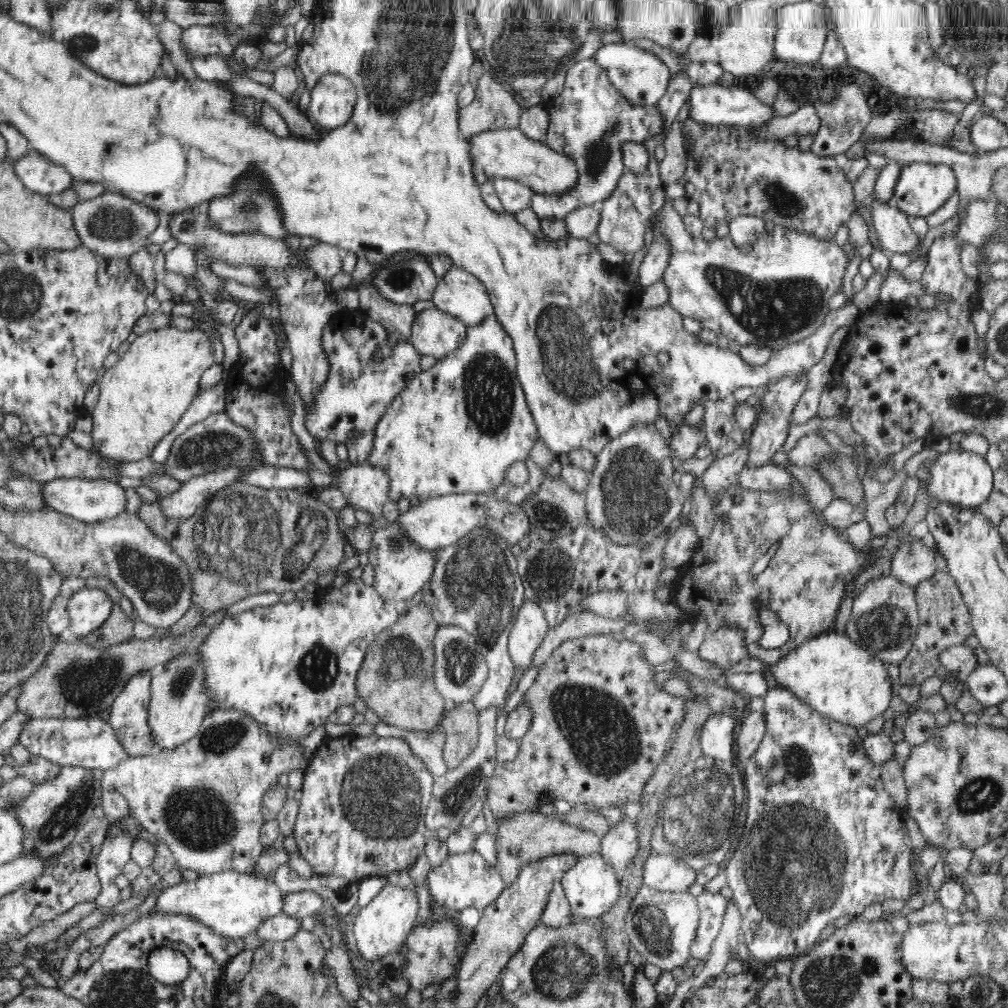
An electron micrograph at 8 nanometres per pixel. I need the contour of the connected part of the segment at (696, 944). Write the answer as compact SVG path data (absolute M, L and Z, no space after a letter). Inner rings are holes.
M704 891L697 897L699 926L690 946L690 956L699 961L708 956L723 924L728 900L721 893Z

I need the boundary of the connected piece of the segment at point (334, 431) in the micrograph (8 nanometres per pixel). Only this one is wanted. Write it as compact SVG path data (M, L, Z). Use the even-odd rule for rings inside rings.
M339 307L332 315L329 323L324 327L321 343L323 351L326 353L328 365L330 365L330 374L326 382L320 386L314 398L314 408L306 416L306 429L317 441L328 439L337 444L345 443L348 450L347 464L361 464L367 462L367 456L374 447L374 438L376 436L376 426L382 420L390 404L394 402L396 396L404 391L404 388L410 384L418 374L422 374L420 366L421 355L414 348L410 340L398 340L391 349L391 356L382 358L380 361L373 360L376 348L382 345L387 339L387 332L379 322L372 320L362 308L352 310ZM354 431L362 433L360 438L353 438Z

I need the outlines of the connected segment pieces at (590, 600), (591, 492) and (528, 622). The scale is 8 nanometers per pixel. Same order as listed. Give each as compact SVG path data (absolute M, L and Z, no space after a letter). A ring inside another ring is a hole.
M623 589L596 592L580 600L582 610L593 615L606 617L611 620L620 620L628 614L628 592Z
M638 422L595 457L594 470L582 492L586 497L585 519L589 526L603 530L612 543L640 547L678 521L686 499L672 477L675 470L670 446L654 424Z
M525 598L516 612L513 627L505 638L509 657L515 670L526 670L532 664L532 656L548 634L549 624L543 608Z

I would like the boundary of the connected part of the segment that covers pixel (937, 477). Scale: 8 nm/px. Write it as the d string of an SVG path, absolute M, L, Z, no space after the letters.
M954 448L940 456L932 463L929 469L930 477L921 484L927 484L927 491L930 500L948 502L949 504L960 506L964 510L980 507L988 498L992 491L993 471L985 459L985 455L980 455L971 451L962 451Z

